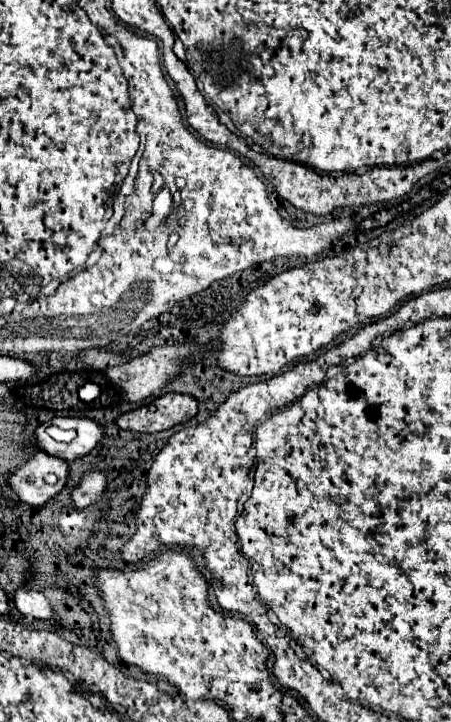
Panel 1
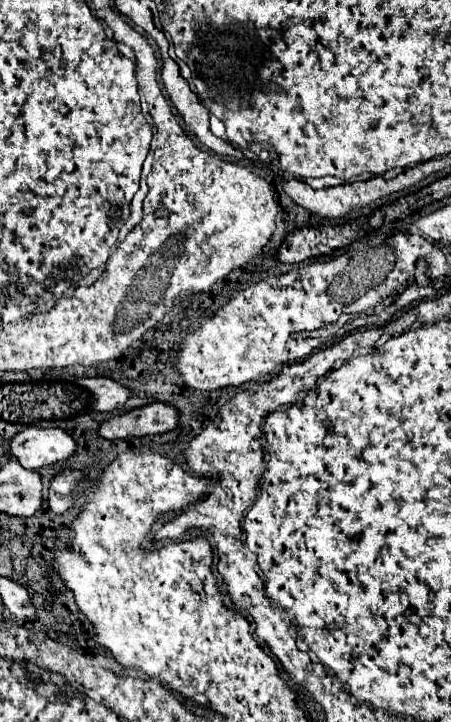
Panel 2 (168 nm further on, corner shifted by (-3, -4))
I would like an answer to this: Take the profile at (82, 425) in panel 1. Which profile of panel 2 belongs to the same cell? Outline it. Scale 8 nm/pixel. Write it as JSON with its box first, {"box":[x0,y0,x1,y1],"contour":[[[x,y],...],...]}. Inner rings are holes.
{"box":[10,427,76,469],"contour":[[[26,427],[10,441],[10,455],[24,469],[40,469],[68,459],[76,451],[74,439],[64,429]]]}

